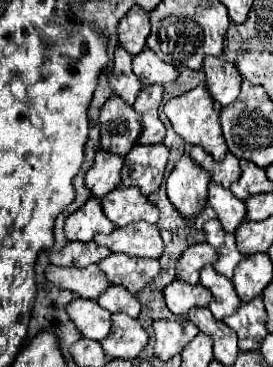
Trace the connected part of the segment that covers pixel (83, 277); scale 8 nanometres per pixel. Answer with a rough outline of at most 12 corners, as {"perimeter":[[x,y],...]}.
{"perimeter":[[96,264],[48,266],[50,284],[96,300],[110,286]]}

